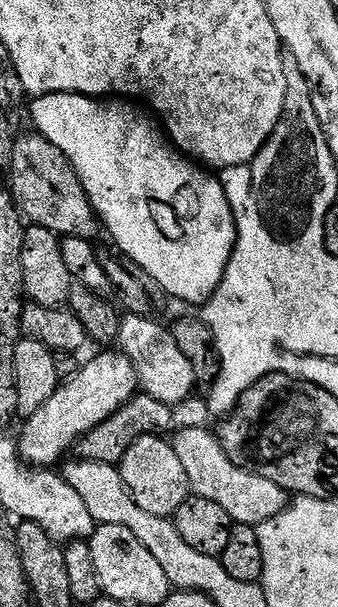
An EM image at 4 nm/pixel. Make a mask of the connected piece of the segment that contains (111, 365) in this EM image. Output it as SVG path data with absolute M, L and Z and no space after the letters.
M123 352L104 353L101 357L96 357L93 361L88 361L72 378L65 380L60 388L56 390L45 405L37 413L31 414L24 425L24 445L28 448L28 453L36 461L41 461L41 466L52 467L56 460L71 447L72 444L79 442L87 437L90 430L98 427L110 415L114 415L124 404L132 400L138 393L138 376L136 366L132 364L131 357Z

